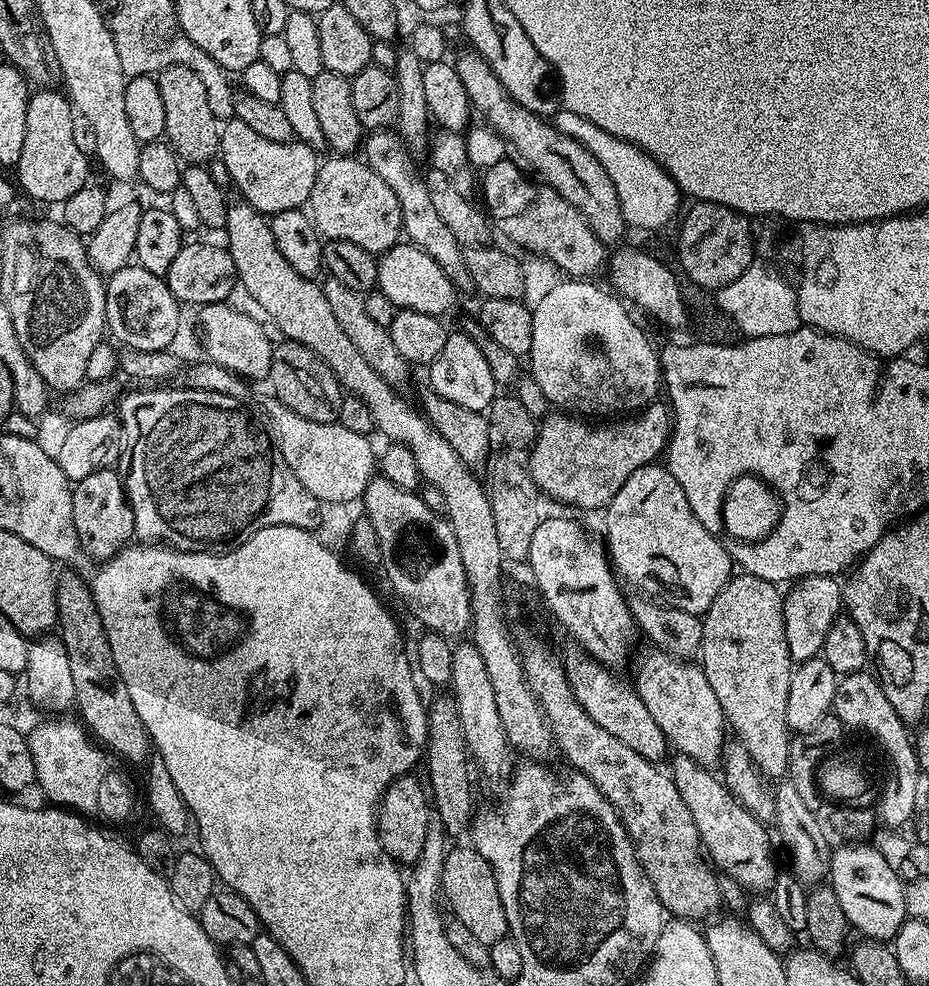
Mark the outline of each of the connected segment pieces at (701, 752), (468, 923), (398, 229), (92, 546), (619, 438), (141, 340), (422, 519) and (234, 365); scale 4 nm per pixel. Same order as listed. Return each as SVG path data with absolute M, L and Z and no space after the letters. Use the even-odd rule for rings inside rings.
M651 651L641 658L636 668L634 691L645 703L646 709L650 710L654 721L658 722L667 743L673 749L676 747L675 751L679 755L694 758L694 762L703 768L715 769L726 751L726 721L706 674L701 665L691 659L671 656L669 652Z
M471 846L465 848L449 847L445 854L445 865L442 867L441 890L443 899L452 907L451 915L462 926L466 926L478 938L478 942L491 945L509 935L506 910L498 894L498 882L494 870L486 858Z
M332 154L329 157L316 169L310 201L310 215L317 232L328 240L354 242L373 254L393 248L401 239L404 227L394 190L390 190L390 186L386 186L386 182L382 182L363 159L352 154Z
M105 466L78 480L72 488L71 516L79 538L81 551L96 562L116 556L135 537L132 508L128 504L120 474Z
M652 402L647 407L639 409L637 420L630 418L616 418L613 424L587 424L584 418L577 418L572 414L565 414L556 410L543 417L539 425L539 432L533 442L530 455L526 460L528 475L536 483L537 488L545 497L557 500L560 504L577 504L580 508L607 509L608 503L626 486L626 478L634 474L642 466L653 463L656 455L665 451L672 434L672 413L667 403Z
M127 266L109 275L106 280L106 328L113 332L125 348L158 350L163 352L170 346L182 317L182 305L170 294L165 277L150 274L150 270L139 266Z
M376 474L366 486L362 497L363 515L378 530L380 559L382 569L388 575L394 591L400 600L421 620L429 632L439 632L441 636L455 638L469 631L472 627L472 596L468 593L466 570L462 566L462 554L458 554L458 542L454 530L448 525L443 515L437 514L426 506L423 495L407 492L384 476Z
M231 303L205 304L198 317L198 332L205 357L217 365L226 367L237 376L254 382L265 381L270 370L270 358L274 347L263 328L248 314L230 306Z

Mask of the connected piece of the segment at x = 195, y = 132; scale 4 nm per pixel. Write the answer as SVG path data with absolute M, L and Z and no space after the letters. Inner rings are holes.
M170 66L162 69L155 79L162 90L162 103L166 109L164 136L167 143L172 145L172 151L181 161L192 166L207 165L220 151L221 125L210 110L206 89L198 74L186 70L186 66Z

